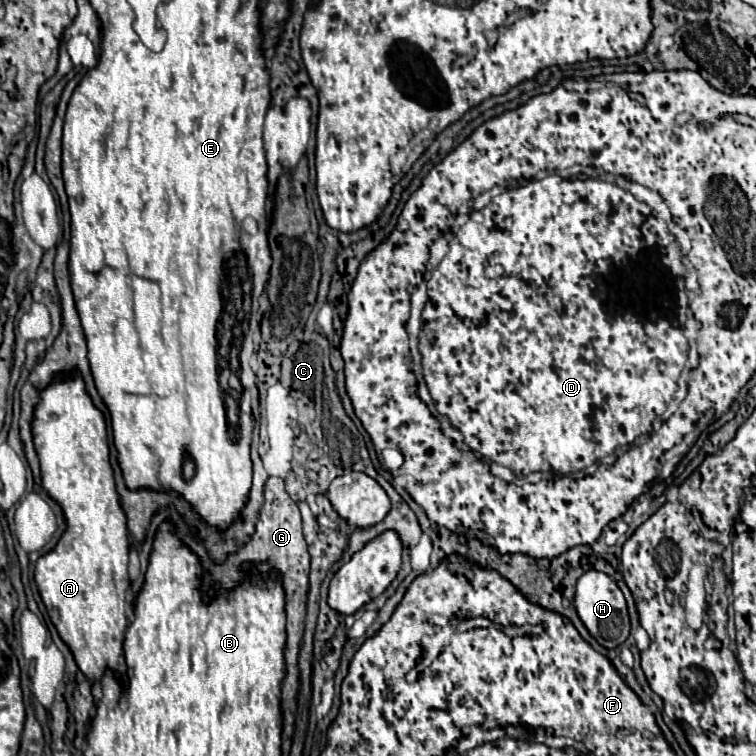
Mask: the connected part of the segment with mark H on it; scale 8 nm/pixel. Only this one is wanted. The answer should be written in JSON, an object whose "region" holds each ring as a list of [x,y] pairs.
{"region":[[[586,571],[576,585],[576,595],[574,595],[574,607],[578,611],[578,617],[582,619],[584,627],[590,631],[590,635],[606,649],[616,649],[620,647],[628,635],[630,635],[630,619],[628,619],[628,609],[626,609],[626,599],[622,591],[618,589],[616,581],[608,577],[602,571]]]}

